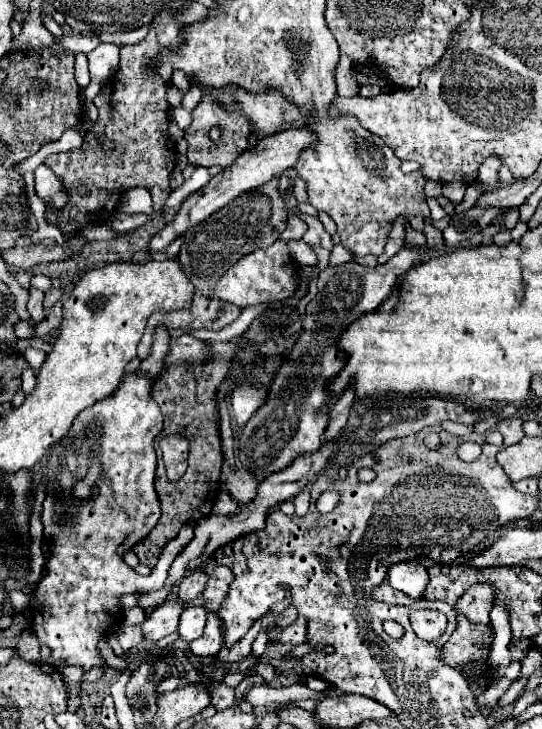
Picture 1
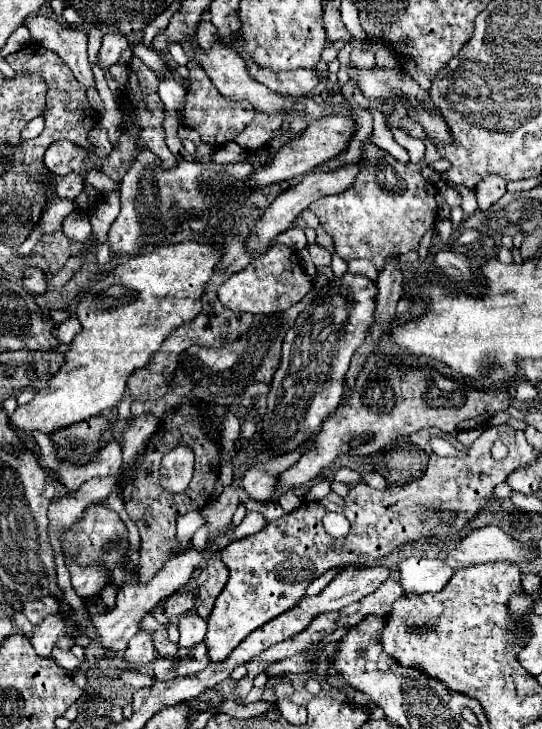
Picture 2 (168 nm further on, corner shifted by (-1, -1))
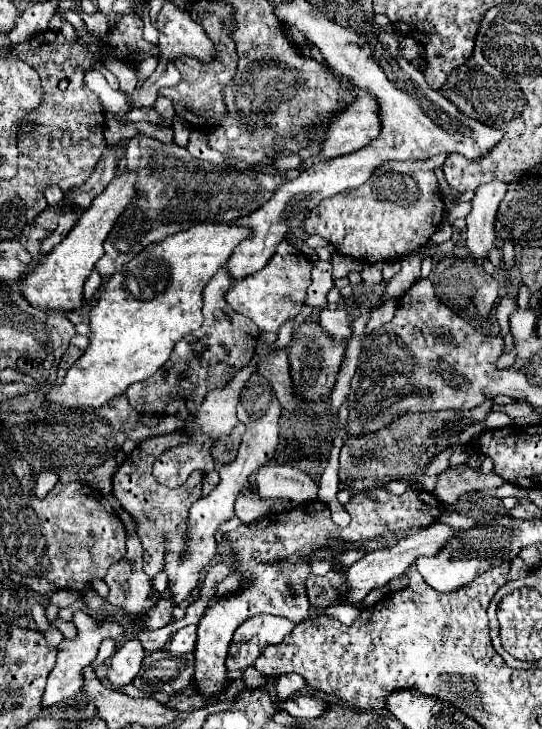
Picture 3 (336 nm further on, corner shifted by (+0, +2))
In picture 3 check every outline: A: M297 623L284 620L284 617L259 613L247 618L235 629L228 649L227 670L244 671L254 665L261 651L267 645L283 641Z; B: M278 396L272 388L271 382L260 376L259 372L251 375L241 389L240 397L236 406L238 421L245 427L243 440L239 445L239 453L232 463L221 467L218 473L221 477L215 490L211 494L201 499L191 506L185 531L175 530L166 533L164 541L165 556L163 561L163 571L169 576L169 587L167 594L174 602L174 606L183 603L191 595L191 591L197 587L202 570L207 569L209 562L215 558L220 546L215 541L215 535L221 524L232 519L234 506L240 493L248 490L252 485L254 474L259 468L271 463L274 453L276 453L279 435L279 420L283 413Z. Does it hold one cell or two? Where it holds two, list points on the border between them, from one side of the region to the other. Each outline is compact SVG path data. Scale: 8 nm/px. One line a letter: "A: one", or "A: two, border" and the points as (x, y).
A: one
B: one

